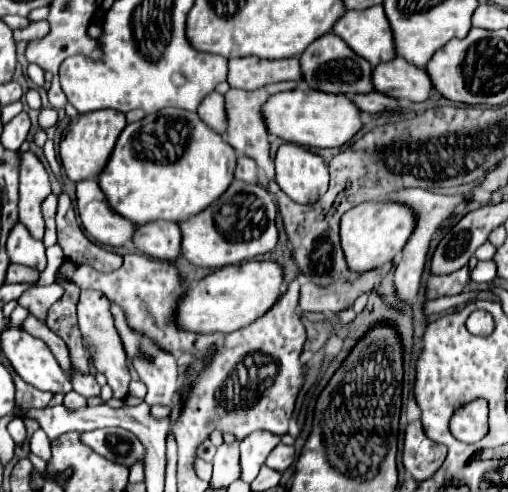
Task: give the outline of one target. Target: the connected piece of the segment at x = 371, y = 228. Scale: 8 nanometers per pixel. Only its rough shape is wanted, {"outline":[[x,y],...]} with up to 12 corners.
{"outline":[[364,201],[340,225],[348,267],[392,261],[416,227],[400,201]]}

